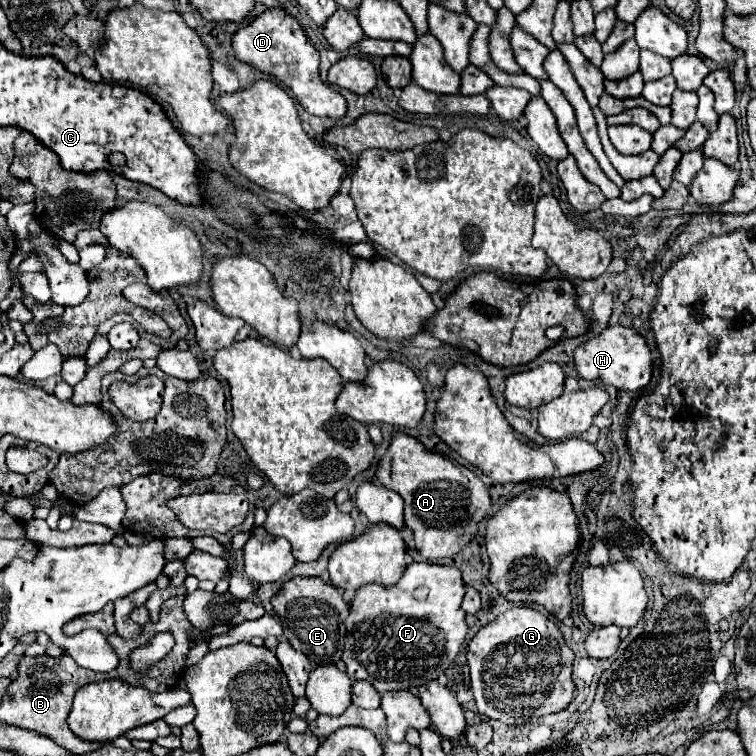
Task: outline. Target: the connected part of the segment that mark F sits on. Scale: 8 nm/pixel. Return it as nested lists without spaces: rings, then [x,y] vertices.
[[[412,563],[404,571],[398,585],[390,589],[378,587],[376,583],[362,587],[350,605],[350,615],[346,617],[348,633],[342,659],[346,663],[348,677],[352,681],[364,679],[372,683],[378,693],[402,691],[402,689],[418,693],[418,687],[422,683],[438,679],[438,675],[444,673],[456,659],[464,643],[464,637],[468,633],[466,613],[462,609],[464,593],[466,585],[456,567],[428,565],[428,563]]]

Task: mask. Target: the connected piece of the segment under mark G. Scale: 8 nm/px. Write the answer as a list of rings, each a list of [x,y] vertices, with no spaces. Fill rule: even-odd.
[[[514,607],[502,613],[494,623],[482,627],[472,637],[466,657],[468,657],[472,691],[478,713],[488,719],[496,719],[508,725],[524,725],[542,715],[550,715],[566,709],[574,699],[574,691],[576,691],[576,685],[572,681],[574,651],[566,645],[556,623],[530,607]]]

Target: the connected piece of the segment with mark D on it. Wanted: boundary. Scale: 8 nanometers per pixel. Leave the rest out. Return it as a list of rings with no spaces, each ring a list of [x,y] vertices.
[[[266,9],[260,17],[256,17],[246,27],[234,33],[232,47],[236,51],[236,57],[242,63],[248,63],[262,73],[272,75],[278,81],[282,81],[286,87],[290,87],[298,103],[310,115],[330,117],[330,119],[346,117],[346,111],[348,111],[346,99],[338,91],[334,91],[332,87],[320,81],[320,71],[318,71],[320,55],[316,47],[310,43],[310,39],[306,37],[300,23],[294,17],[290,17],[286,11]]]

